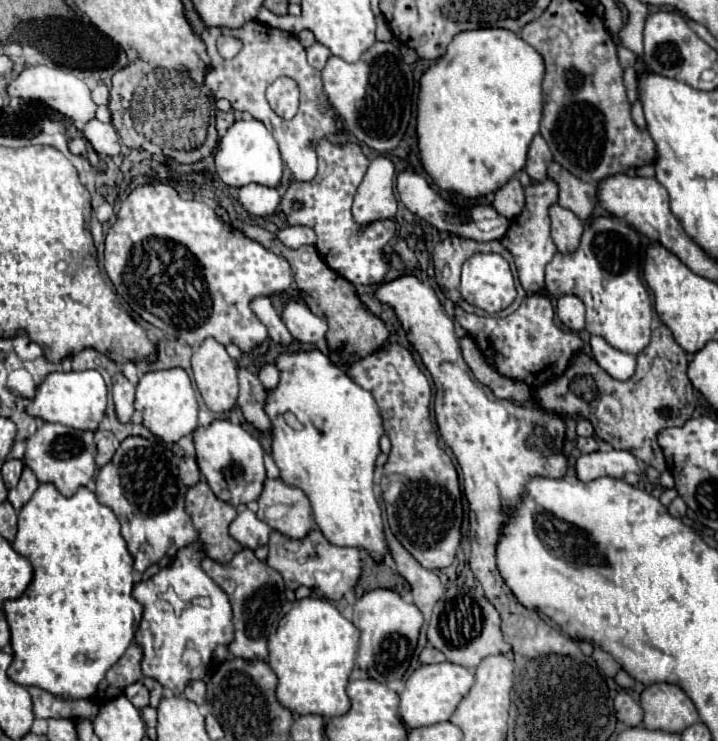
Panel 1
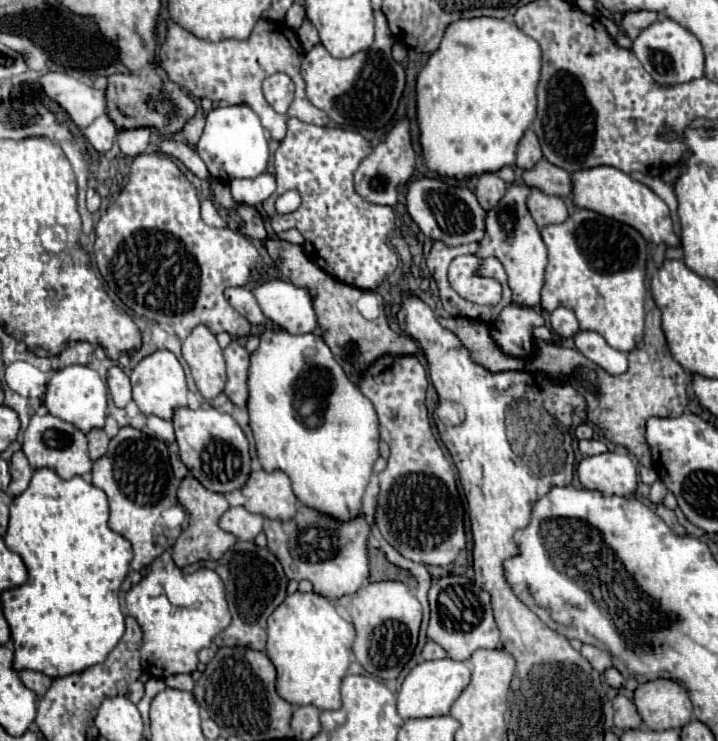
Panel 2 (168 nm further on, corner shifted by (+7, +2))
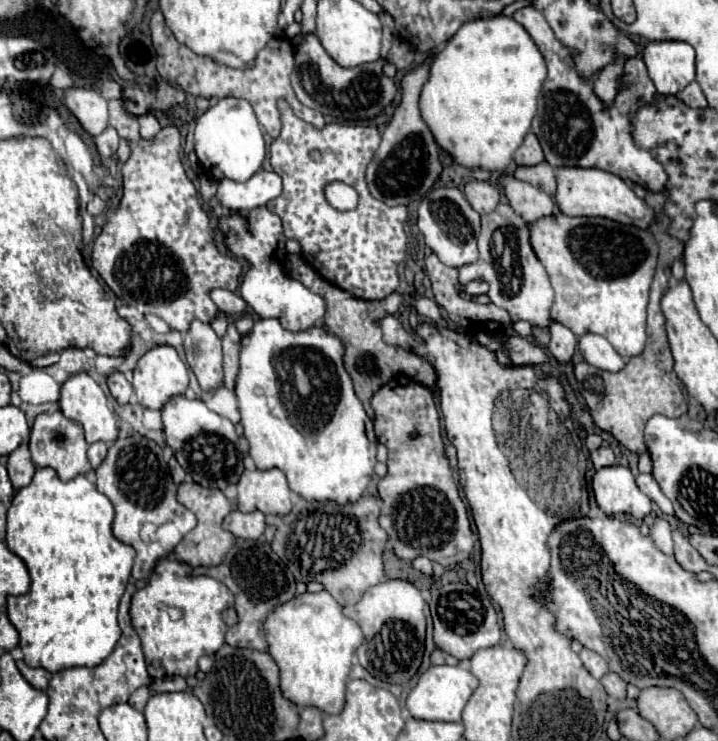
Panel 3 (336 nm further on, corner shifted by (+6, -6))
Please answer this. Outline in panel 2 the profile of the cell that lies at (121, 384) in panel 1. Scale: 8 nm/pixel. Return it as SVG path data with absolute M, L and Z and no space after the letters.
M118 365L108 369L108 389L116 407L126 407L132 401L132 385L128 373Z

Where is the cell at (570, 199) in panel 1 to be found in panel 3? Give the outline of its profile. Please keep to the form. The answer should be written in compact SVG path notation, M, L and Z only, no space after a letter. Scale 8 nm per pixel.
M547 161L539 163L539 165L535 165L535 167L517 167L515 179L527 181L527 183L531 183L533 187L539 187L539 189L543 189L547 195L551 195L551 197L553 197L555 191L557 191L555 169L553 169Z

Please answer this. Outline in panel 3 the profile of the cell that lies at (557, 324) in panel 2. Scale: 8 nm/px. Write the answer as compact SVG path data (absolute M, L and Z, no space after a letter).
M553 321L549 325L549 333L551 333L551 341L549 341L549 351L551 355L559 361L559 363L567 363L573 357L575 345L577 345L577 337L573 335L571 329L567 329L565 325Z

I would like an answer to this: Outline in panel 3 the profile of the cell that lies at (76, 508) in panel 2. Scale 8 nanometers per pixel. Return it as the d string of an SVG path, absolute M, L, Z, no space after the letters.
M49 467L37 469L33 481L19 489L7 513L7 547L27 565L31 591L7 599L7 615L19 631L19 647L29 667L57 673L71 667L97 667L115 649L121 629L117 625L117 605L131 577L135 549L121 543L111 533L111 501L95 489L83 475L63 483Z

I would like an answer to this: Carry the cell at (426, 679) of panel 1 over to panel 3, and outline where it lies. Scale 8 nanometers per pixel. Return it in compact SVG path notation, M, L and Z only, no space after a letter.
M431 665L417 681L417 685L411 689L405 707L415 719L423 721L459 721L461 711L465 703L469 701L471 693L477 689L479 681L475 675L459 665L449 667L449 665Z

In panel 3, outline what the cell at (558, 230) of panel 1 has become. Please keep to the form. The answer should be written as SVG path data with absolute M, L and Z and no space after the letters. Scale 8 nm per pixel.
M505 175L501 179L501 183L505 187L505 195L507 195L511 207L527 223L535 223L535 221L555 213L553 197L539 191L537 187L531 187L529 183L523 183L523 181L509 177L509 175Z

